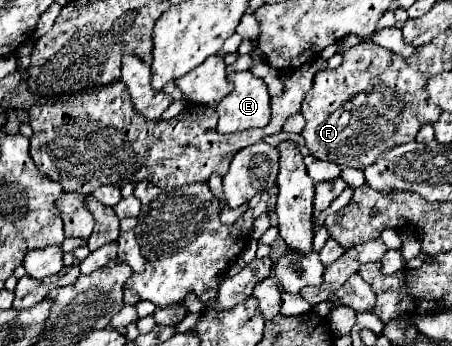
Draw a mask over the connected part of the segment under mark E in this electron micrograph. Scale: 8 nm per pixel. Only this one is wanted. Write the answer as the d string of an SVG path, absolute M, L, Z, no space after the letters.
M232 72L228 74L228 80L234 84L234 90L216 106L220 116L218 132L232 134L248 128L264 128L270 122L270 96L264 80L256 78L252 72Z

